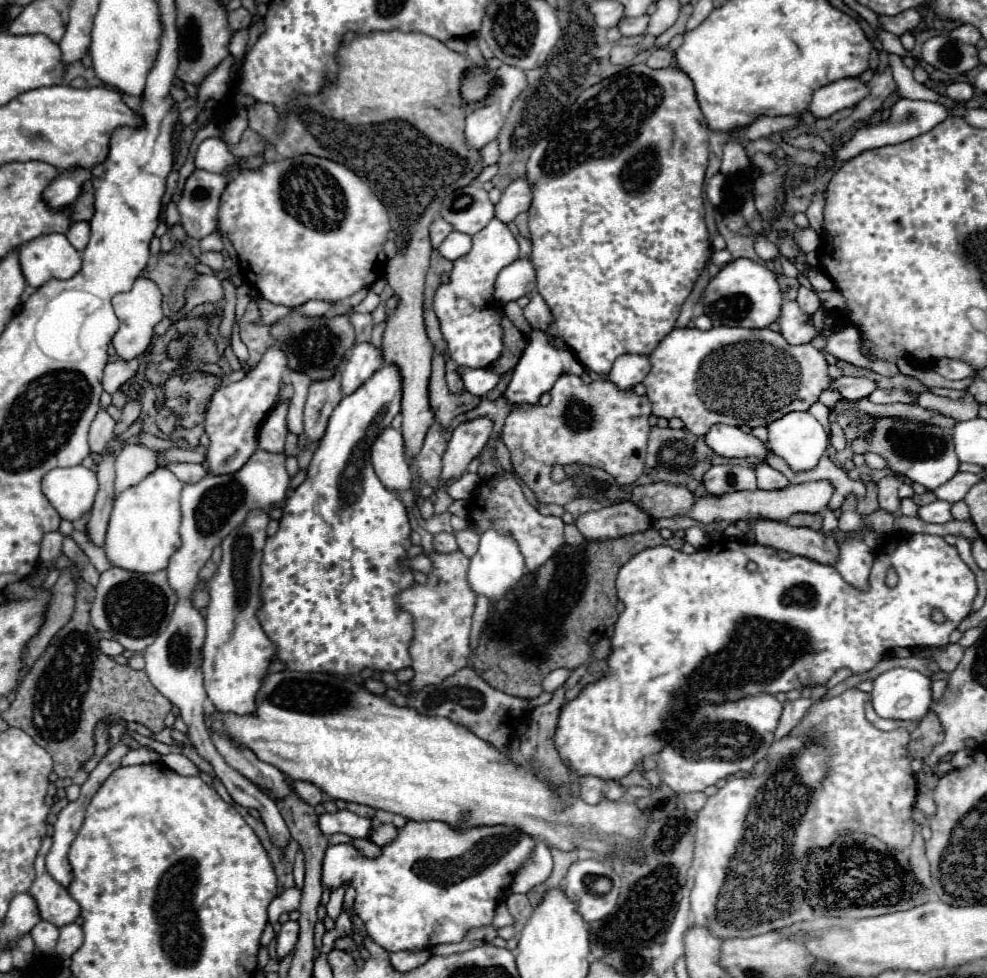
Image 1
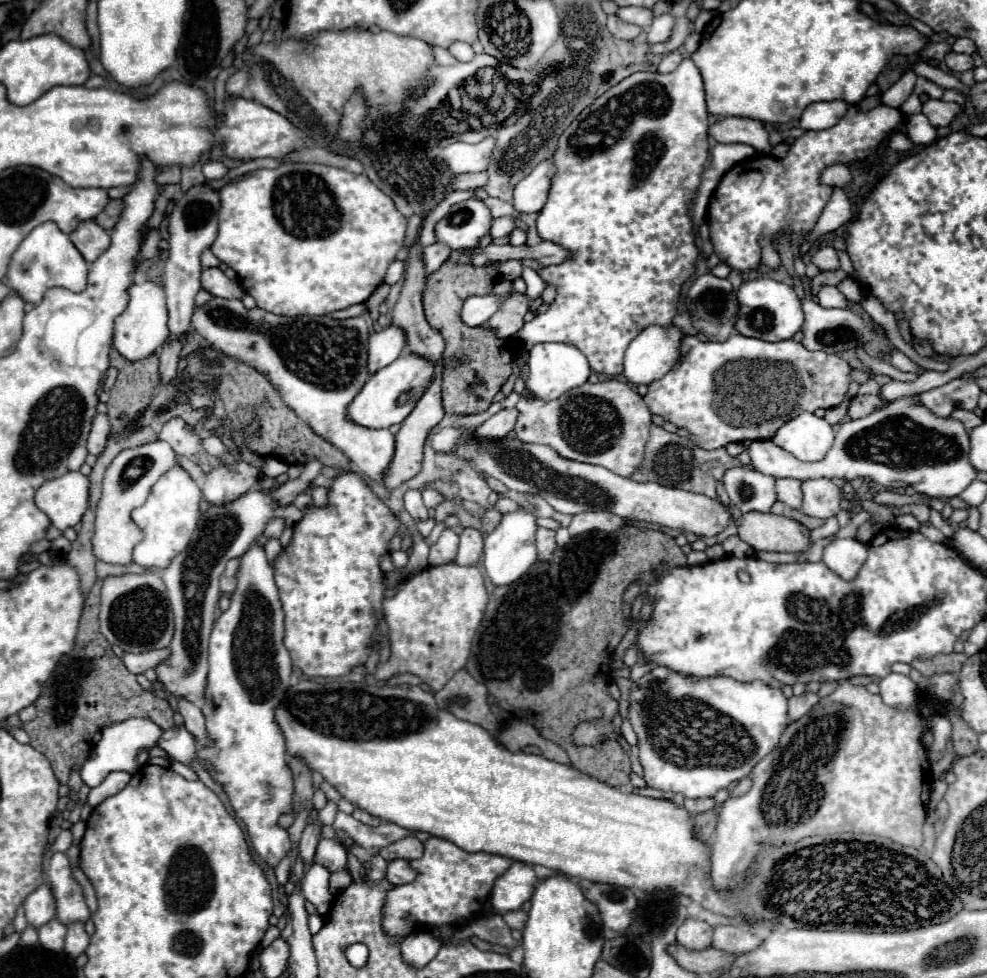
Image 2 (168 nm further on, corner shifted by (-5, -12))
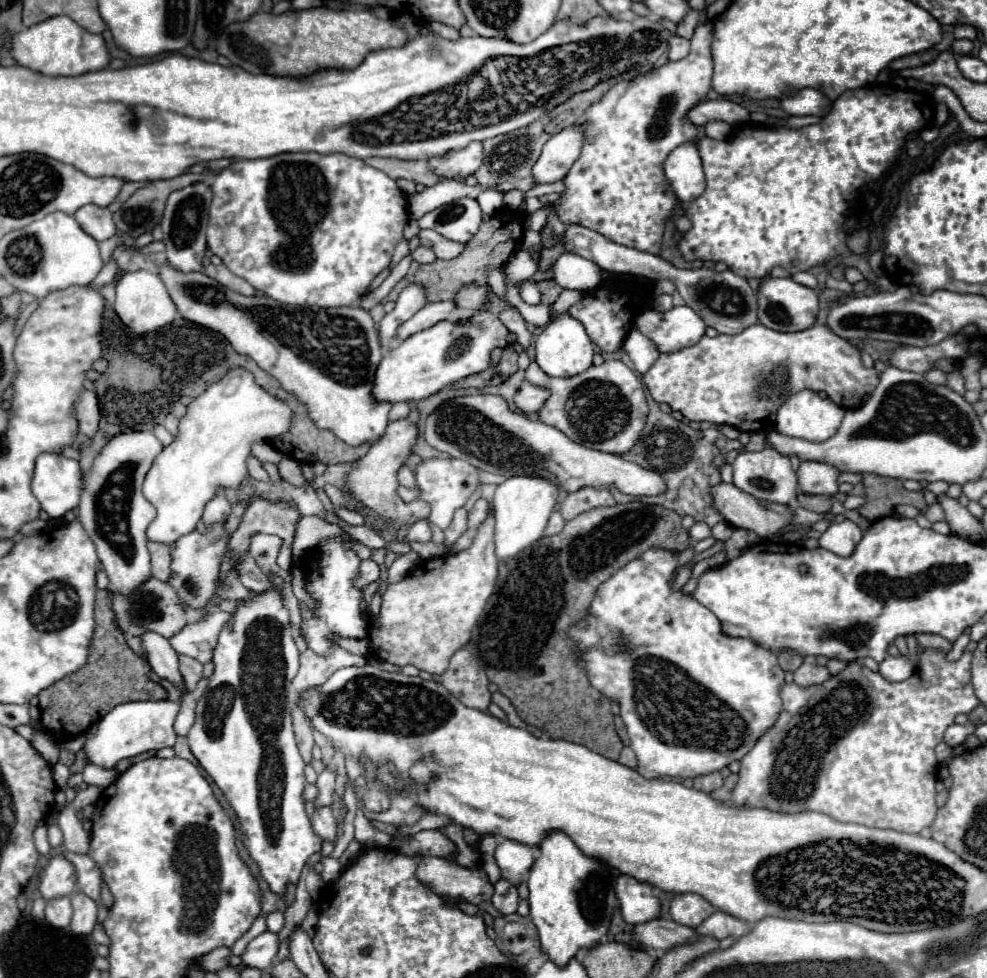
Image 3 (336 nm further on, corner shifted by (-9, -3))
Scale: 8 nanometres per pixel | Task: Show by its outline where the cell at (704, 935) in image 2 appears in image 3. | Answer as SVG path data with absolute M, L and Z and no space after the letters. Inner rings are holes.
M694 893L674 895L674 899L670 901L670 917L676 923L682 923L686 927L700 925L714 911L716 909L706 899L702 899L700 895L694 895Z

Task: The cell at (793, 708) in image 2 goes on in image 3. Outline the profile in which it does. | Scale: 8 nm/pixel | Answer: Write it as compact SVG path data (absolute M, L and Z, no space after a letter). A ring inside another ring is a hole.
M802 663L802 665L794 671L794 683L798 683L800 687L824 683L828 677L830 677L830 673L828 673L826 667L812 665L812 663Z

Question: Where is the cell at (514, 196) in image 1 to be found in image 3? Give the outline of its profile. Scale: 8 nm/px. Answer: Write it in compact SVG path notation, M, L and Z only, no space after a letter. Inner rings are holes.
M572 125L556 133L542 149L540 159L532 167L536 183L554 183L564 179L574 161L578 159L584 143L582 125Z

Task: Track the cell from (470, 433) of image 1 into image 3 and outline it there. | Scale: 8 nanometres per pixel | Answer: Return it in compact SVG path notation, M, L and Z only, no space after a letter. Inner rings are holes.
M524 381L518 389L518 393L514 395L514 401L520 411L534 413L534 411L542 409L548 395L550 395L550 391L546 391L546 387L534 387L530 381Z

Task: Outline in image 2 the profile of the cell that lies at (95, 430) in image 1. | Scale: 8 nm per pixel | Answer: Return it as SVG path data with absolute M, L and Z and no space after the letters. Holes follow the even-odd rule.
M96 414L94 422L92 422L92 432L88 438L88 452L94 456L100 456L106 448L106 440L110 436L110 422L108 416L104 414Z

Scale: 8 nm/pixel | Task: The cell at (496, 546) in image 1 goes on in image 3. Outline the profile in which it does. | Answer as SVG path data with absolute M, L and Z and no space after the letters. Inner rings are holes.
M516 475L508 477L504 483L496 487L494 493L494 517L496 517L496 555L498 559L506 561L514 555L518 555L522 549L544 537L544 529L548 523L548 517L556 505L560 489L554 481L542 479L542 477L526 477Z

